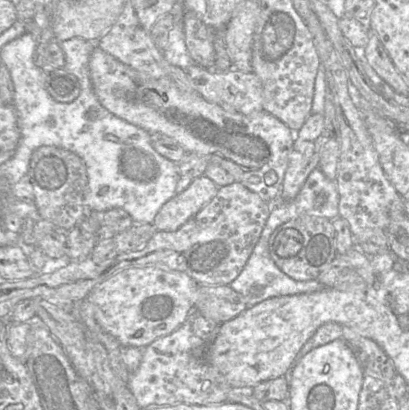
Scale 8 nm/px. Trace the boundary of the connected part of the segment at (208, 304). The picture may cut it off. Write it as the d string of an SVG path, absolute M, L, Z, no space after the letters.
M198 284L194 309L205 318L222 324L246 310L247 304L229 285Z

